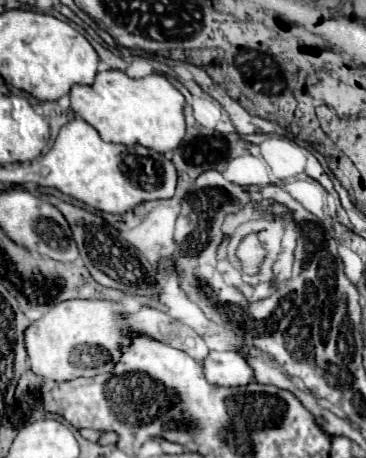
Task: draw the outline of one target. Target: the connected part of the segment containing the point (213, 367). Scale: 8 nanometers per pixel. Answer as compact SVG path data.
M210 351L206 359L200 361L208 383L222 387L238 387L254 381L254 373L246 359L236 351Z

